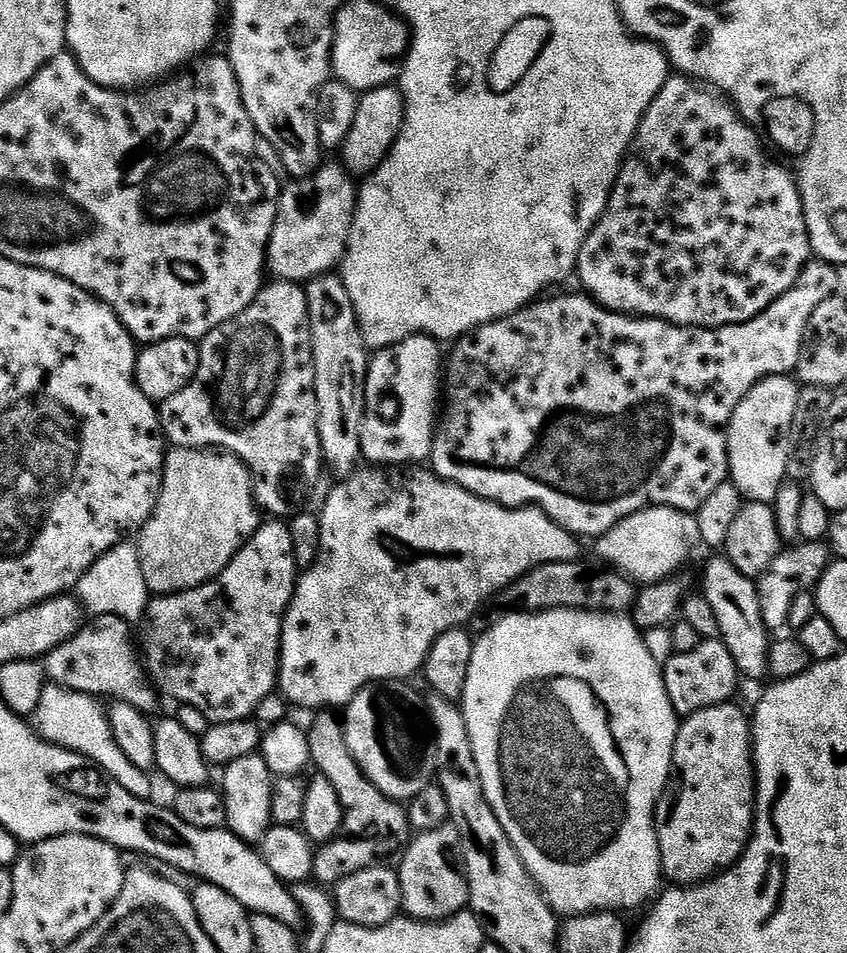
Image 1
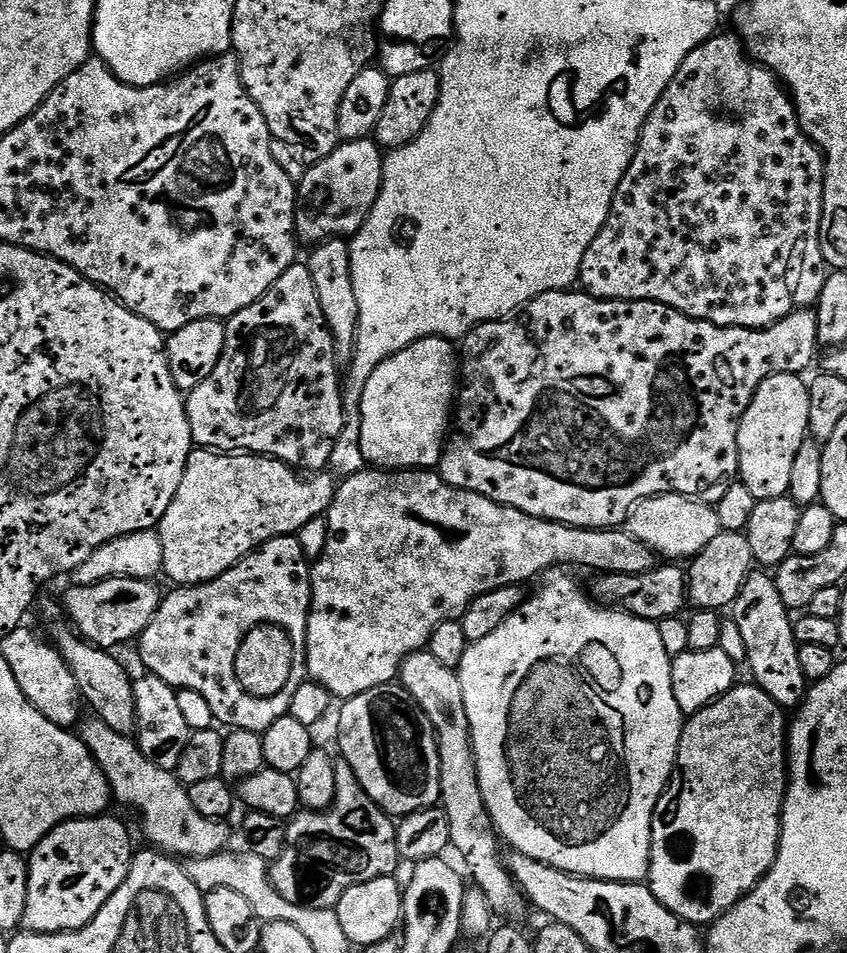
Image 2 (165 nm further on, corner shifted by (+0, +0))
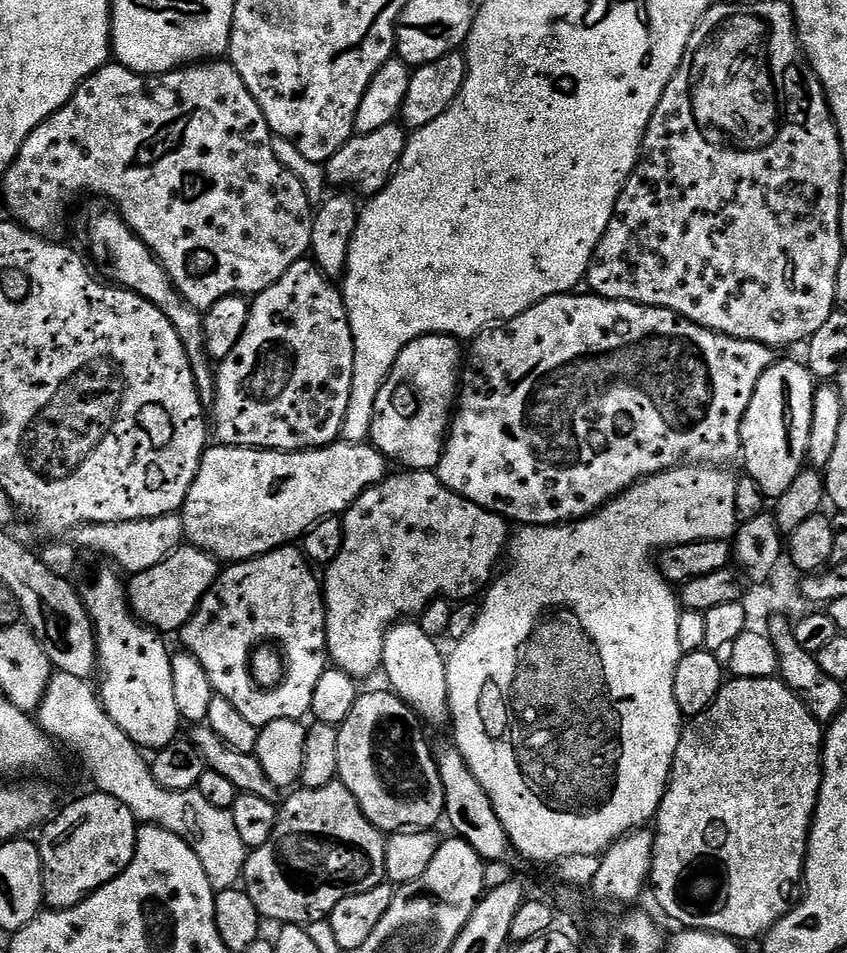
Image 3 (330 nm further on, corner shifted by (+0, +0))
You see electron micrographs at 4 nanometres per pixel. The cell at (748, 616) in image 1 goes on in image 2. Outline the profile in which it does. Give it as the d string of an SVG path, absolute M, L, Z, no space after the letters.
M753 570L732 605L730 616L742 630L746 644L746 668L752 671L751 679L756 687L770 694L770 698L774 698L774 702L778 702L785 710L799 708L808 693L810 681L806 674L802 674L802 666L798 662L800 645L792 629L794 620L788 617L791 616L790 609L782 602L782 594L778 594L775 579L767 571Z

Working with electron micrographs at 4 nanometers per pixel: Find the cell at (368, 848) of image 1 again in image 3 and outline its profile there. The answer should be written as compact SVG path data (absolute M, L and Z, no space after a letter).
M333 782L321 788L301 787L299 791L293 791L291 793L293 796L284 805L282 803L279 805L274 834L270 834L270 838L262 846L249 851L248 861L244 864L242 877L243 891L247 892L250 899L254 902L254 906L260 911L261 917L265 921L277 920L277 925L280 926L285 924L309 926L317 923L319 920L327 921L328 916L334 910L334 906L338 906L338 902L342 902L342 898L350 898L350 894L362 894L366 890L374 890L374 886L385 883L386 880L384 874L384 863L386 862L386 854L384 853L385 837L380 829L376 828L364 817L358 802L354 798L354 794L350 794L350 790L346 790L346 786L339 782Z

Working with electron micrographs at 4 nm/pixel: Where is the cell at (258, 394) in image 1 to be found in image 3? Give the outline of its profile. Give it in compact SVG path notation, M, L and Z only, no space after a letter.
M305 258L294 262L294 266L290 266L290 270L282 274L282 278L278 278L278 282L271 284L264 292L256 293L248 310L246 330L242 330L242 338L238 338L238 346L234 346L234 350L230 350L230 354L226 354L226 358L219 361L217 368L220 369L216 372L216 405L213 408L211 405L210 408L215 439L230 448L271 448L278 452L301 452L307 448L324 448L328 444L337 443L350 406L350 394L356 383L355 353L354 338L350 330L348 311L344 309L341 289L322 274L315 260Z

